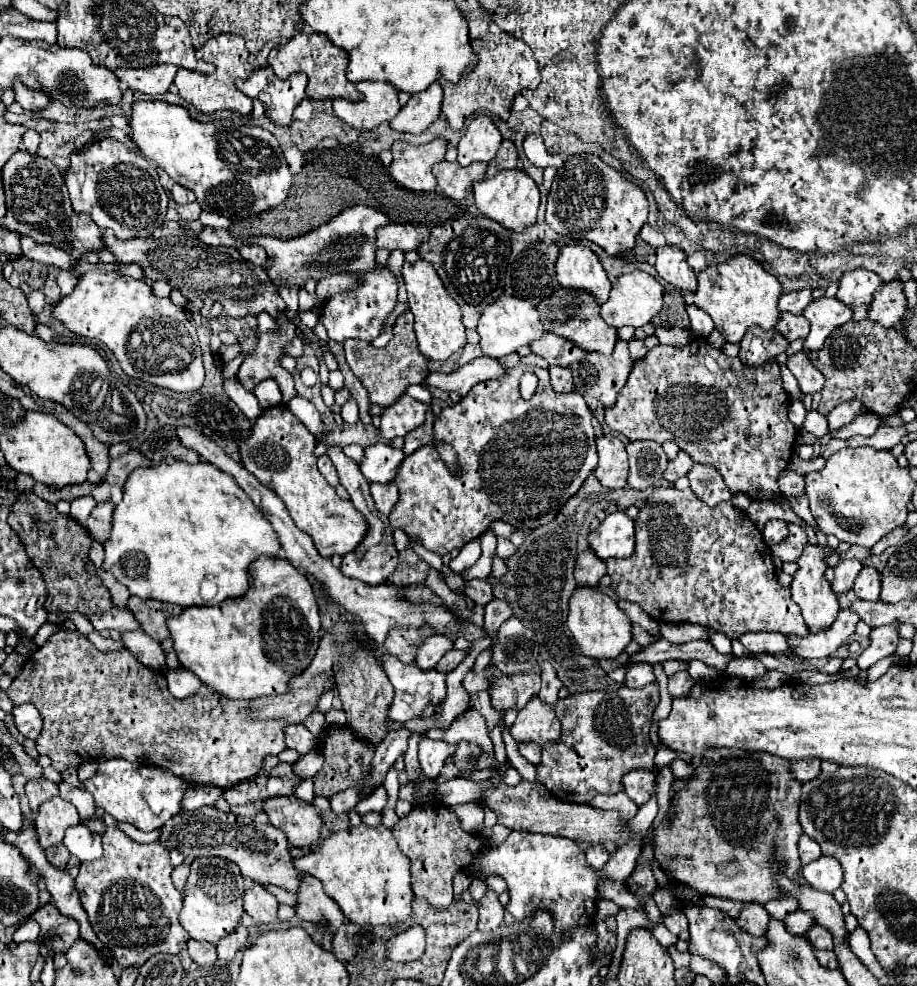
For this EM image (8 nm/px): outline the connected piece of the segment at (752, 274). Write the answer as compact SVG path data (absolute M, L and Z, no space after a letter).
M735 256L735 258L731 258L725 264L713 264L713 266L705 268L701 274L697 274L697 280L699 280L699 288L697 288L695 296L693 296L693 304L697 308L705 310L713 318L715 328L723 334L723 338L727 342L739 344L749 326L759 326L763 330L771 330L777 324L777 320L779 320L777 300L781 296L781 284L779 284L779 280L775 276L765 272L763 266L759 262L755 262L753 258L749 258L749 256Z

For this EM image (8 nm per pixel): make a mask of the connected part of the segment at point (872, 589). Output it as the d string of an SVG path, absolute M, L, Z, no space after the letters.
M863 566L853 590L861 600L877 600L881 592L881 574L873 566Z

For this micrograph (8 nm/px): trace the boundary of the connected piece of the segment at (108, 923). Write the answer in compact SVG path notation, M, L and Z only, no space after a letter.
M119 828L105 830L103 850L105 850L103 858L79 866L79 876L75 878L75 886L81 904L89 916L93 932L105 944L105 948L111 950L117 966L137 968L155 954L179 954L185 948L189 934L183 930L179 922L179 910L183 908L183 894L171 882L173 866L169 862L169 850L161 842L139 844Z

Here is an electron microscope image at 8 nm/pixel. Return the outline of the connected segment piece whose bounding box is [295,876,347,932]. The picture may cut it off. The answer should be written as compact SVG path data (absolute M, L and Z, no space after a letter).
M305 876L299 888L299 904L297 916L311 924L327 924L331 932L335 932L341 924L345 924L345 914L335 906L335 900L329 898L321 886L321 882L313 876Z

